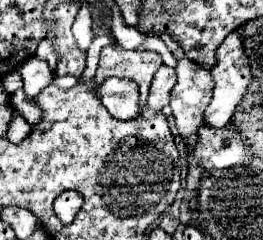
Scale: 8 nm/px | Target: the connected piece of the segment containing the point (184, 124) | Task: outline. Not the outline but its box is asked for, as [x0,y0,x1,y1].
[160,34,214,154]

